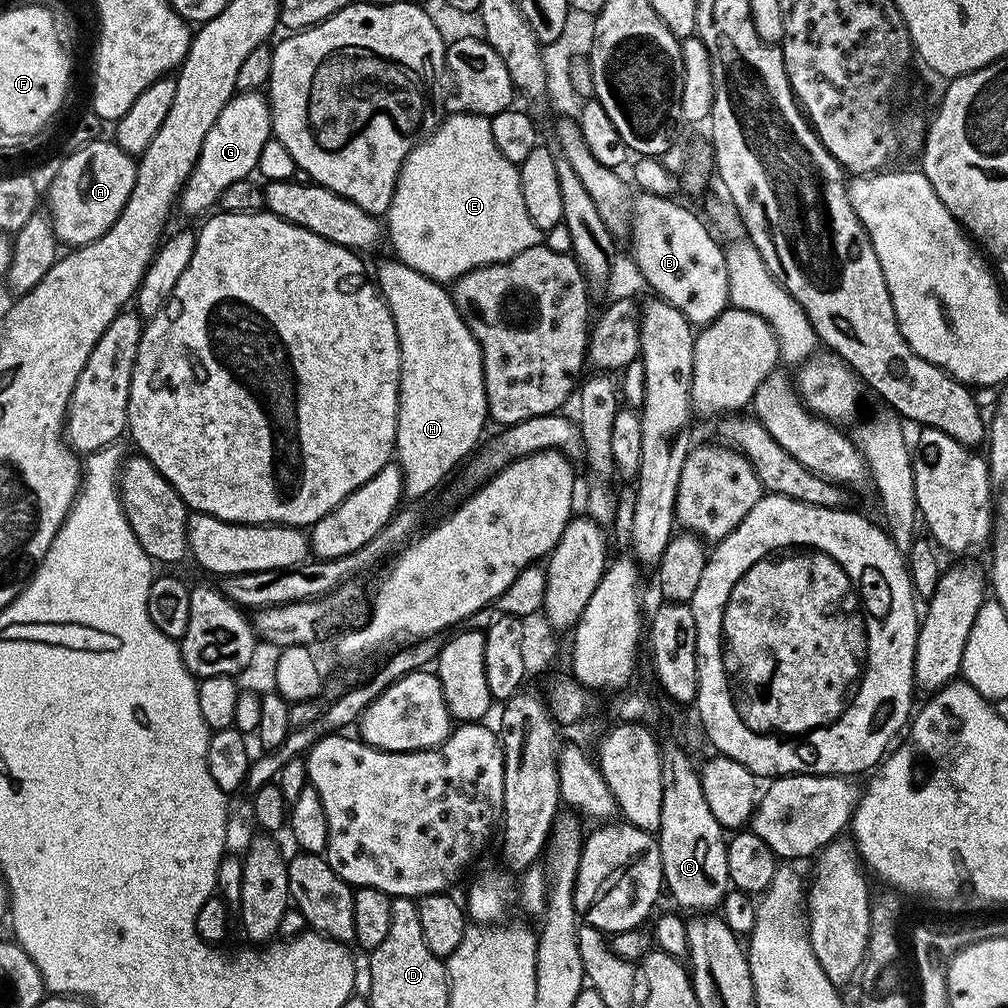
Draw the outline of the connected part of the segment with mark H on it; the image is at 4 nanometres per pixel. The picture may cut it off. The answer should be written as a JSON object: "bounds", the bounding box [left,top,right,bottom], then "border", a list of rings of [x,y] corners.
{"bounds":[374,258,490,502],"border":[[[389,258],[377,266],[374,283],[388,303],[394,326],[398,330],[400,409],[396,419],[394,460],[404,474],[405,497],[416,502],[419,496],[430,495],[455,470],[456,464],[463,465],[481,443],[480,435],[484,432],[484,423],[489,423],[490,420],[482,350],[470,326],[466,326],[464,315],[452,301],[451,291],[441,281],[418,274],[418,270]]]}

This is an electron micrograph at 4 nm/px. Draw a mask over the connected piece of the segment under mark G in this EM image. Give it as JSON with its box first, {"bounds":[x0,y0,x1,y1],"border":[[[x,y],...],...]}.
{"bounds":[179,92,273,216],"border":[[[260,92],[233,95],[222,114],[218,114],[218,122],[210,126],[206,142],[202,142],[198,162],[192,167],[192,173],[180,193],[179,211],[184,211],[188,216],[196,216],[199,212],[207,213],[215,209],[219,205],[220,195],[226,189],[234,186],[234,182],[249,179],[256,172],[258,154],[262,154],[262,146],[266,146],[270,139],[273,139],[272,110],[268,107],[267,99]]]}

